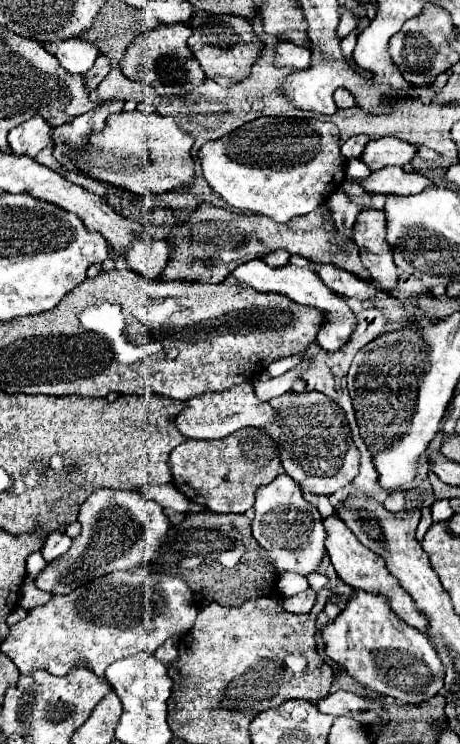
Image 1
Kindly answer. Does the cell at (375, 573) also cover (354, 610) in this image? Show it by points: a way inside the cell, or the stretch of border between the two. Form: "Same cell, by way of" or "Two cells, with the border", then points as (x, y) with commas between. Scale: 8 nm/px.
Two cells, with the border (355, 590), (360, 589), (384, 595), (388, 599), (391, 609), (407, 625), (415, 627), (415, 629), (428, 636)

